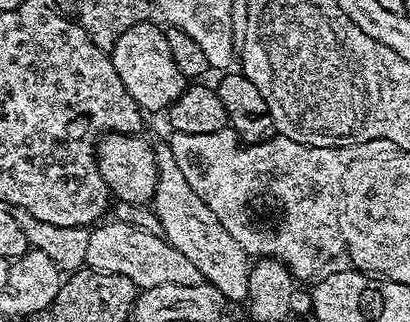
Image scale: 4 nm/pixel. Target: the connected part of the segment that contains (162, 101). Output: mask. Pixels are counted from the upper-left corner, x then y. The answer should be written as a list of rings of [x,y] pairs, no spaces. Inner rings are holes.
[[[154,22],[136,24],[124,30],[108,55],[112,66],[116,66],[116,74],[120,74],[120,82],[124,82],[124,90],[132,94],[143,113],[165,113],[188,86],[187,76],[182,73],[180,66],[176,66],[172,50],[168,50],[165,31],[161,27],[158,29]]]

